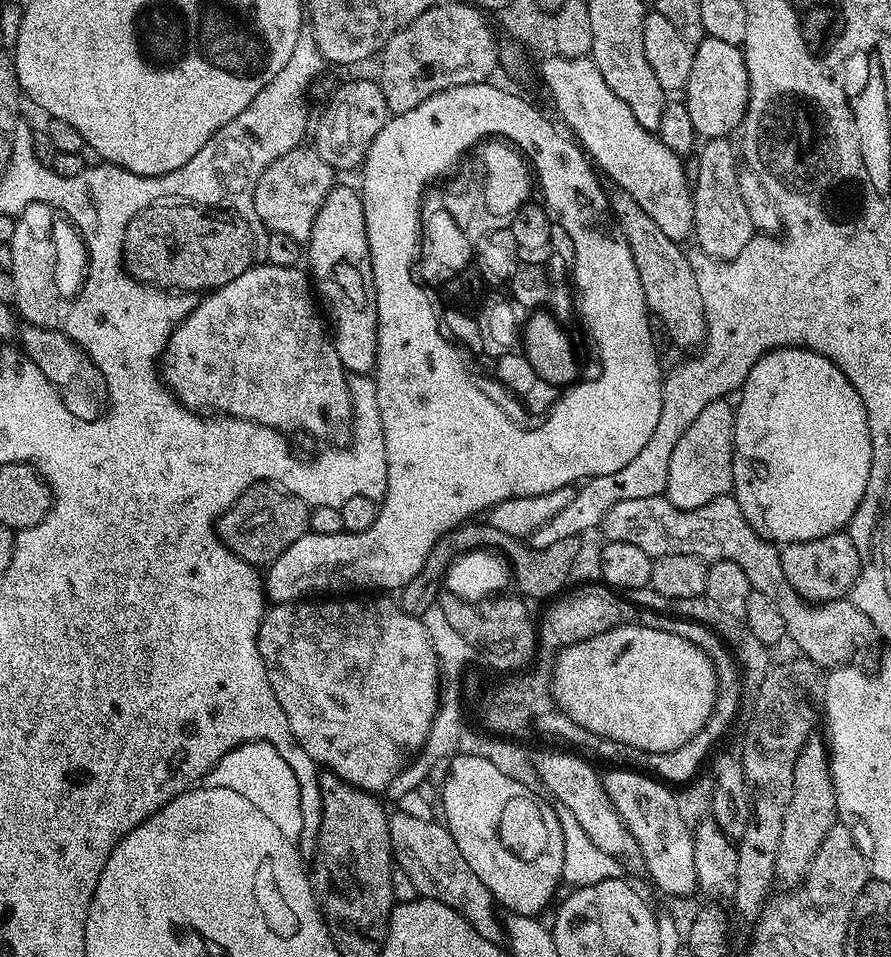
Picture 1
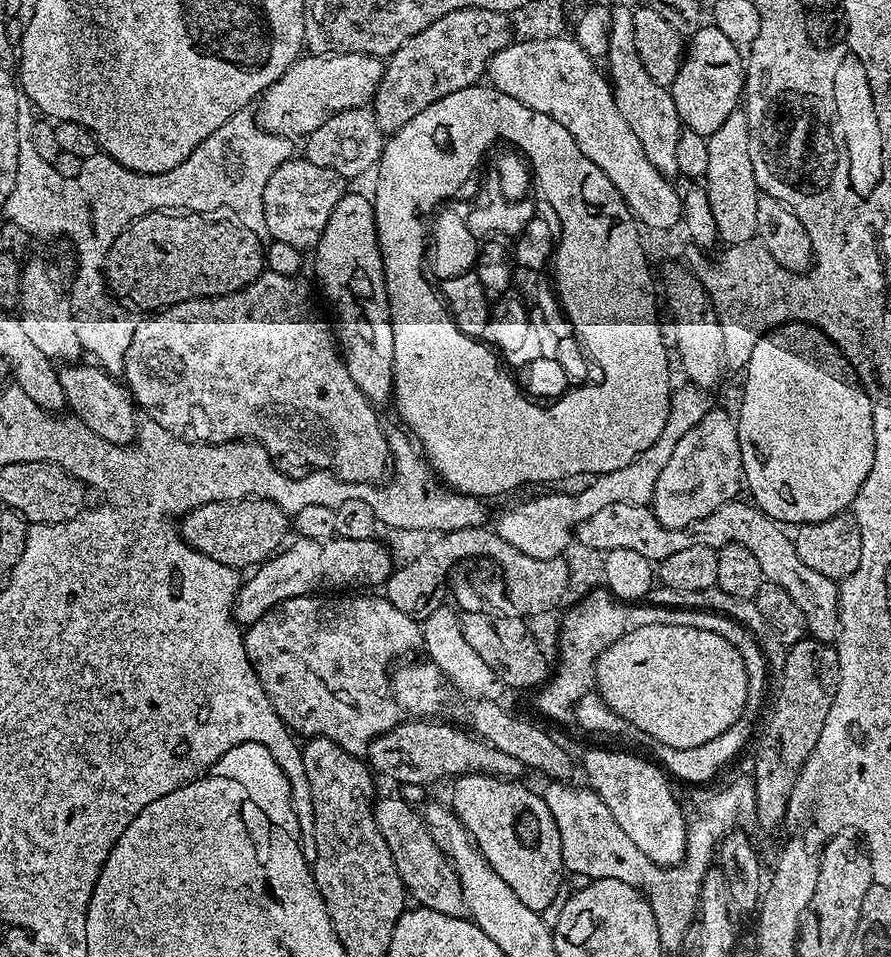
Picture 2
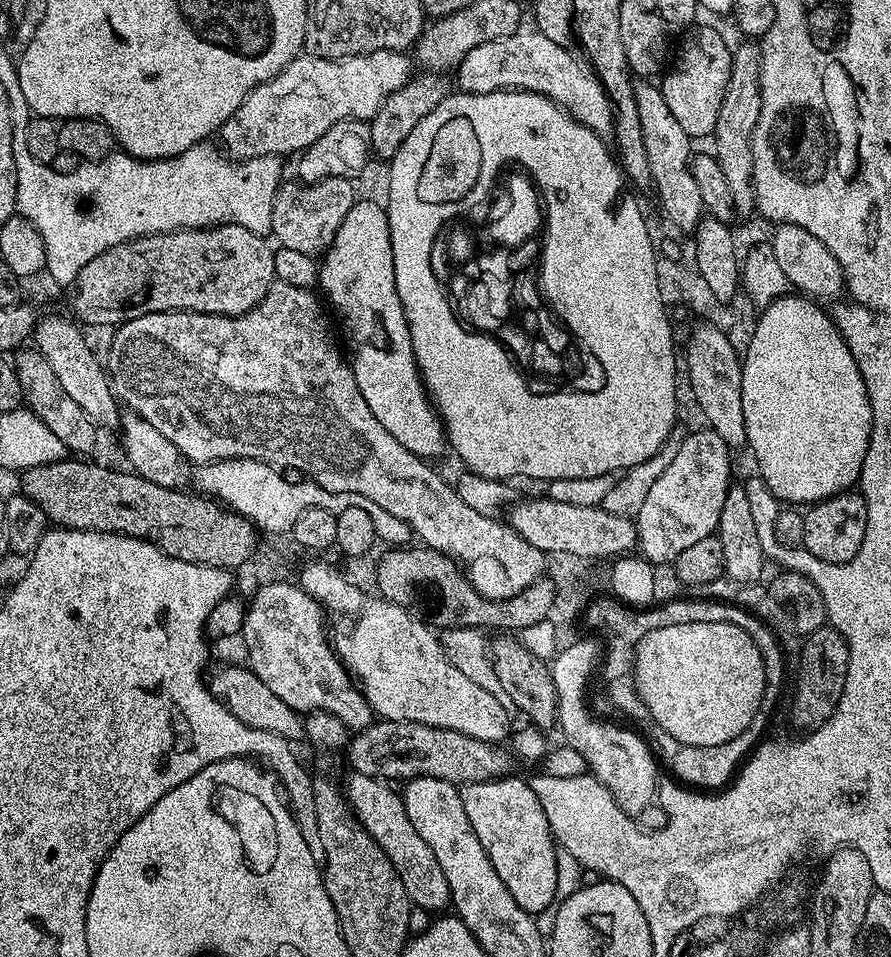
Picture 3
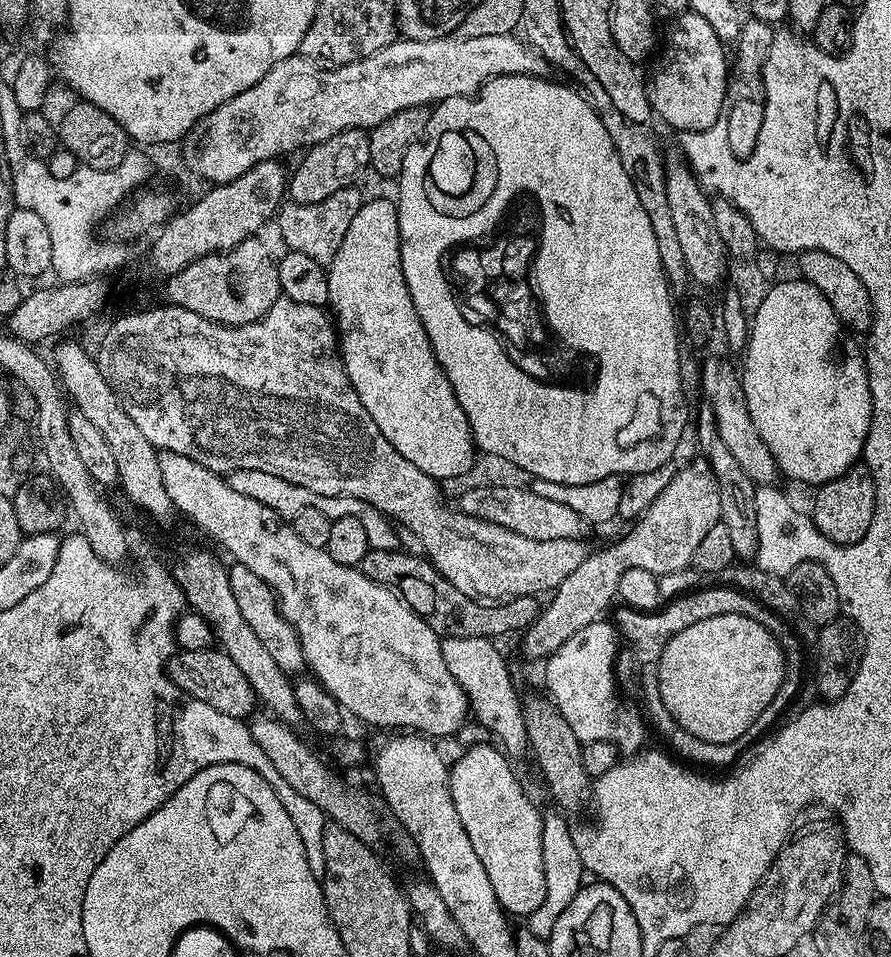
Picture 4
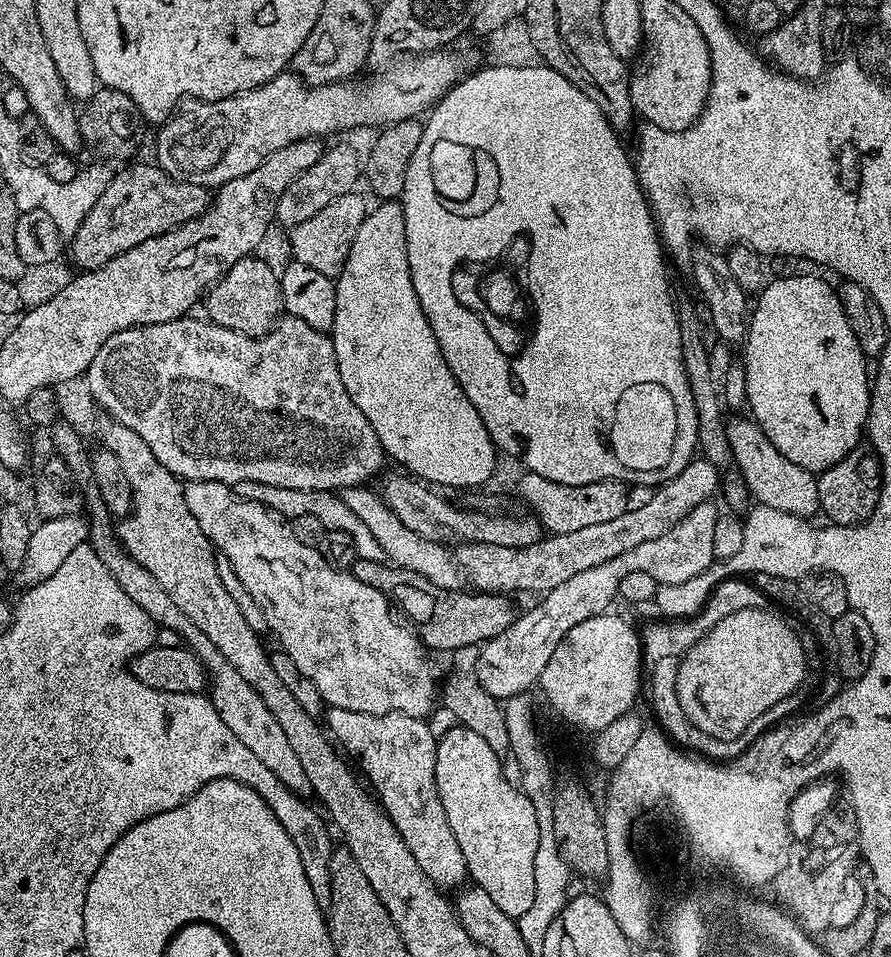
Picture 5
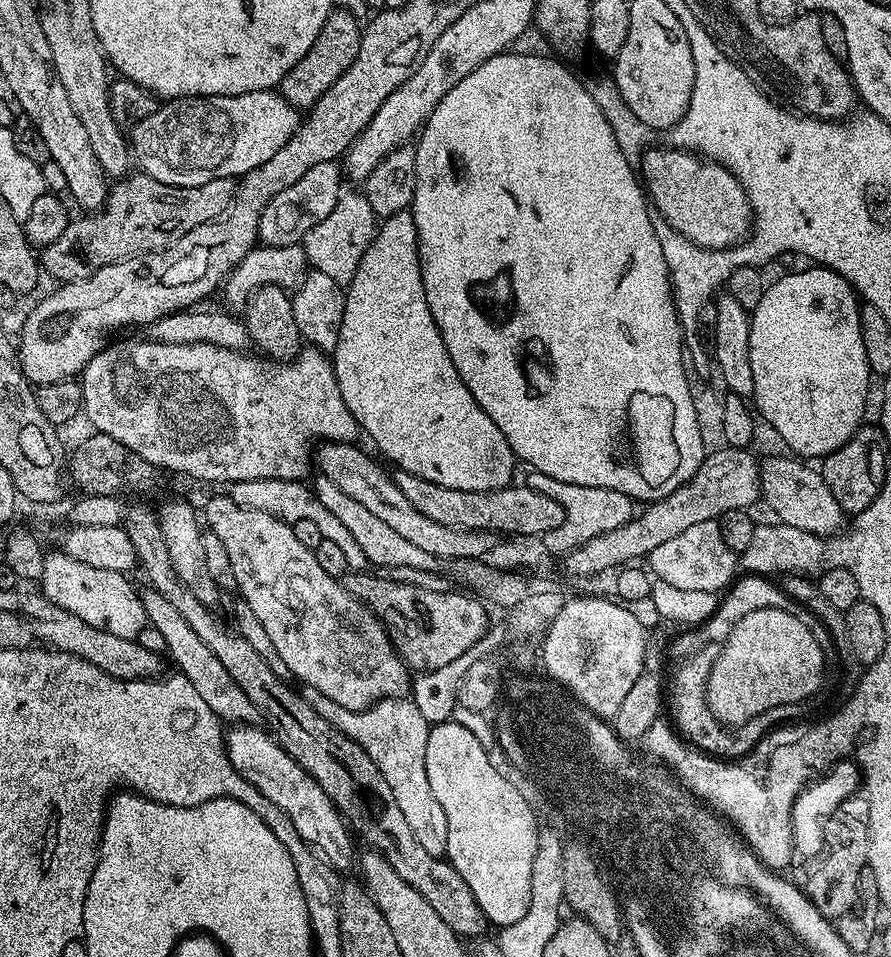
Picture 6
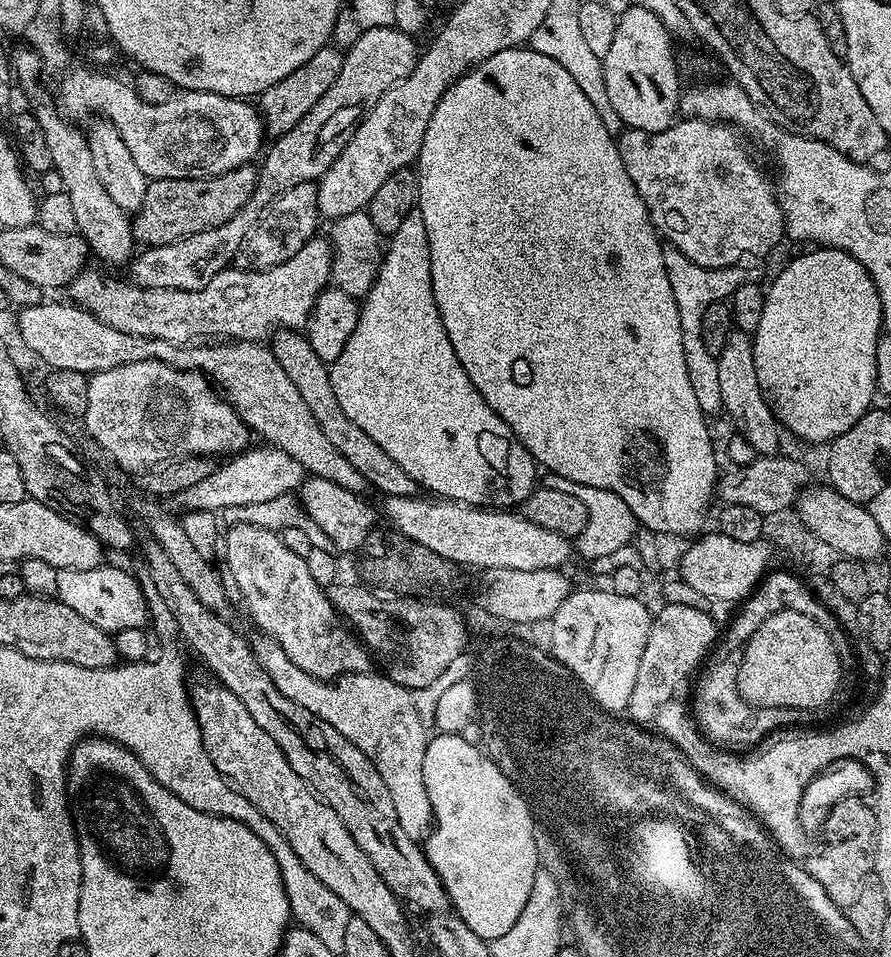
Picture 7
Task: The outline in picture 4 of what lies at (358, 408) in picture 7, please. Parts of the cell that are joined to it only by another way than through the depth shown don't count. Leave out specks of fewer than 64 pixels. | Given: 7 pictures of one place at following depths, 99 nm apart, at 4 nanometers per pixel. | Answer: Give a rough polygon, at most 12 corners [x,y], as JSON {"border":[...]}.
{"border":[[395,199],[326,271],[344,369],[438,482],[478,449],[402,278]]}

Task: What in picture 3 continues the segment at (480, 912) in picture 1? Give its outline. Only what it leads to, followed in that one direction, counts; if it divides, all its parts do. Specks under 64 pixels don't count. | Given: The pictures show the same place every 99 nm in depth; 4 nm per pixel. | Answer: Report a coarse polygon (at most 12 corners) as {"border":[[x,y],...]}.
{"border":[[352,772],[347,803],[417,909],[452,903],[391,783]]}

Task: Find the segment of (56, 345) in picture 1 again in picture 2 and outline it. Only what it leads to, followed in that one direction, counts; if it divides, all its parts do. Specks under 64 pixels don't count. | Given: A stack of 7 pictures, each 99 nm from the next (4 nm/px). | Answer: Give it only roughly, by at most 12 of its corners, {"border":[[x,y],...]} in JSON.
{"border":[[103,368],[59,369],[71,415],[106,442],[133,443],[138,408]]}

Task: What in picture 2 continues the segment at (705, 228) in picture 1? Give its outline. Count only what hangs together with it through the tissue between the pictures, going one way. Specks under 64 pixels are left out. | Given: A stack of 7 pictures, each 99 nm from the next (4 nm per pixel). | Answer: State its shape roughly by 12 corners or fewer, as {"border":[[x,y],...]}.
{"border":[[748,115],[706,137],[708,212],[725,245],[758,226]]}

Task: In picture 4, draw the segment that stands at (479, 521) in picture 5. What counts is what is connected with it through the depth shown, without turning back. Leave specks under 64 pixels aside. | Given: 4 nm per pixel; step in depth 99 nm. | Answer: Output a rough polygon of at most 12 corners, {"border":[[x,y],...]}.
{"border":[[480,484],[459,511],[522,538],[579,540],[590,524],[531,487]]}

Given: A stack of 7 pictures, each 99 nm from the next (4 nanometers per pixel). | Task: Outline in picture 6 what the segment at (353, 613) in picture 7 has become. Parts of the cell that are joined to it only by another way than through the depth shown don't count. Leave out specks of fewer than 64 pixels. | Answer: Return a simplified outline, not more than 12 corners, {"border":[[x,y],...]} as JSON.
{"border":[[366,570],[344,588],[384,623],[416,674],[474,646],[489,609]]}

